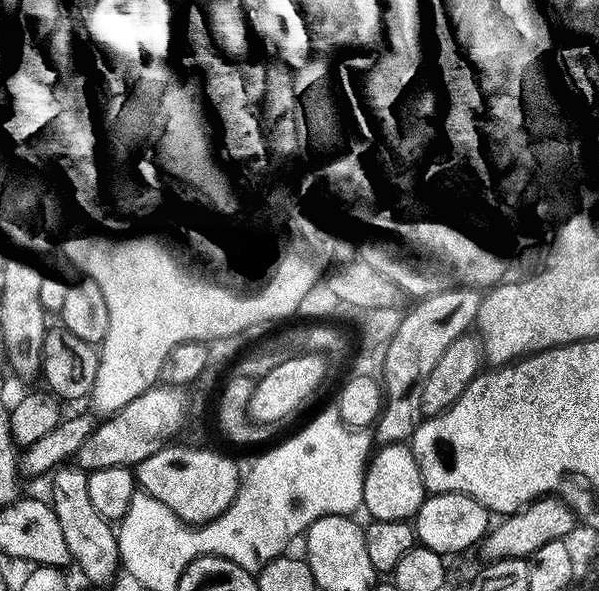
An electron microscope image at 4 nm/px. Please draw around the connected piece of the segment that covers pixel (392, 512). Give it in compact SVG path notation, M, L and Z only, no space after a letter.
M387 443L373 452L370 462L366 464L362 498L362 507L370 514L371 520L413 520L418 514L420 505L426 500L427 494L420 465L406 443Z

